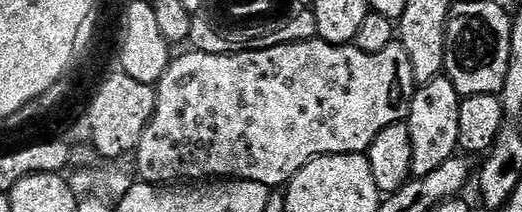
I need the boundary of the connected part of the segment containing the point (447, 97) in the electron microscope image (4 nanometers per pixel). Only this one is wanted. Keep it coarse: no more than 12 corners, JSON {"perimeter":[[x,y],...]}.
{"perimeter":[[445,75],[416,90],[414,178],[456,154],[462,100]]}

